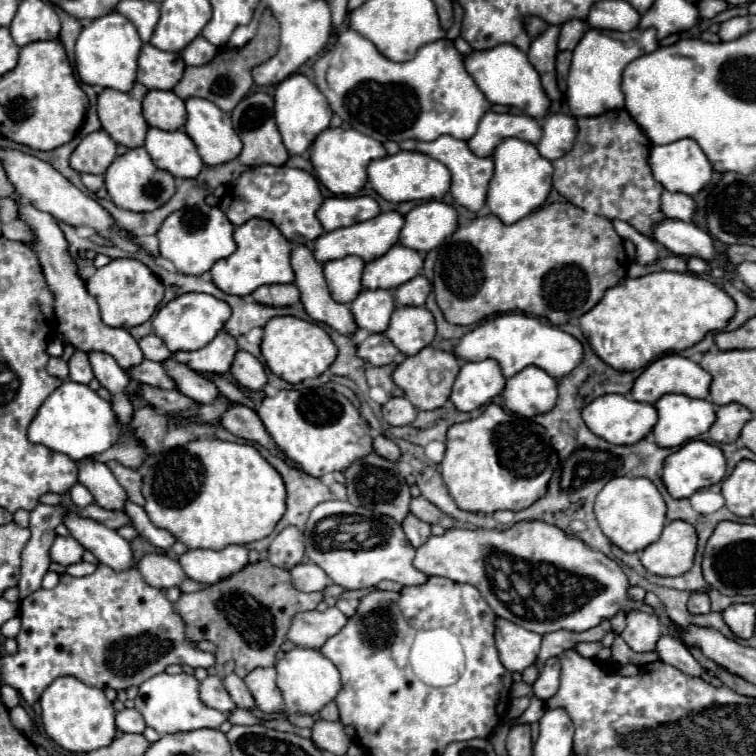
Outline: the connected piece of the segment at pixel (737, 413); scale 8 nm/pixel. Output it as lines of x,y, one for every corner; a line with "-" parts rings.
738,403
722,405
716,409
716,421
708,431
708,437
714,443
734,443
740,437
744,423
752,419
752,413

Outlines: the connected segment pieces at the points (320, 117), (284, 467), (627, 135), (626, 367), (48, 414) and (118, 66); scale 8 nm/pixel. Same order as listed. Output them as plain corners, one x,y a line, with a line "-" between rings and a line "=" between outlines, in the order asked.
294,73
276,85
274,103
276,103
274,105
274,119
276,119
282,141
284,141
290,155
306,153
308,147
312,145
312,141
316,139
316,135
320,131
328,129
328,125
330,125
332,109
328,107
328,101
324,99
324,95
320,95
320,89
316,87
316,83
302,73
=
221,427
216,428
215,434
217,437
225,441
252,445
252,447
255,447
260,452
260,455
262,455
262,457
264,457
272,467
276,467
276,471
282,475
282,479
284,479
284,483
286,483
286,491
288,491
288,501
286,501
286,503
288,503
288,509
286,509
284,517
280,519
280,523
306,523
306,521
308,521
310,511
312,511
318,503
322,503
322,501
330,501
330,499
340,499
340,501
344,501
344,499
346,499
346,487
344,487
342,483
332,481
332,479
330,479
330,475
332,474
326,474
323,479
312,477
312,475
308,475
308,473
304,473
304,471
300,471
300,469
296,469
296,467
290,467
282,457
272,455
268,449
260,447
258,443
238,438
=
626,109
598,117
578,119
578,137
570,153
552,161
554,189
572,205
606,219
620,219
652,239
652,227
666,219
660,209
664,187
654,181
650,165
650,141
=
658,271
638,279
626,277
620,285
608,289
602,301
592,311
580,317
580,327
590,347
604,363
608,363
618,371
636,371
646,367
660,355
694,347
710,331
722,331
734,313
736,313
736,303
732,303
732,297
712,281
702,279
694,273
=
64,381
38,409
38,415
28,427
28,439
32,443
46,445
52,451
64,453
74,461
84,457
102,453
110,449
120,437
120,429
116,427
116,417
106,399
102,399
96,391
92,391
84,383
=
118,11
94,19
82,29
76,41
76,69
80,79
88,85
110,87
116,91
130,91
132,85
136,83
138,55
142,45
144,43
136,27
128,19
124,19
124,15
120,15

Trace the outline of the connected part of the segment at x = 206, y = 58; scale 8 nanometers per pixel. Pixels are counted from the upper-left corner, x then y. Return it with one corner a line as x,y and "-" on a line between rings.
196,37
180,55
186,65
200,67
204,63
210,63
216,57
216,51
218,51
218,47
208,43
204,37

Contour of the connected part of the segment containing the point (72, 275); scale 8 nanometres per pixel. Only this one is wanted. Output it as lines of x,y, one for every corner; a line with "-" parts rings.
22,203
20,211
22,211
22,217
28,221
28,225
36,233
36,243
30,243
30,247
38,255
42,271
46,275
48,289
54,295
54,313
56,313
56,321
58,321
58,333
64,337
64,341
70,343
72,347
76,347
78,351
86,351
86,353
102,351
102,353
108,353
108,355
112,355
116,359
116,363
124,371
128,367
138,365
144,359
144,355
142,355
136,339
126,329
108,327
108,325
102,323
98,303
86,291
84,281
78,277
78,267
76,267
76,263
72,261
72,257
68,253
68,243
64,239
64,233
60,231
60,227
52,219
52,215
44,213
44,211
38,211
30,203

